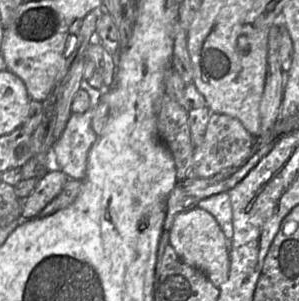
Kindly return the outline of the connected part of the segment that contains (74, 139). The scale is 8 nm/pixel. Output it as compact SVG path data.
M82 79L80 88L90 96L89 108L83 113L72 113L61 135L53 144L59 169L68 178L83 180L86 177L90 149L98 135L92 128L92 118L104 89L92 87L88 80Z

